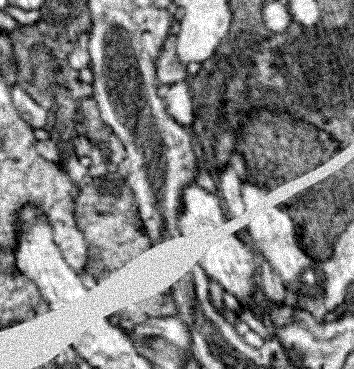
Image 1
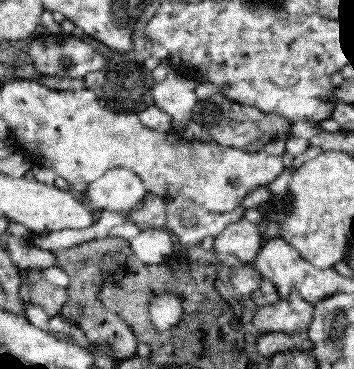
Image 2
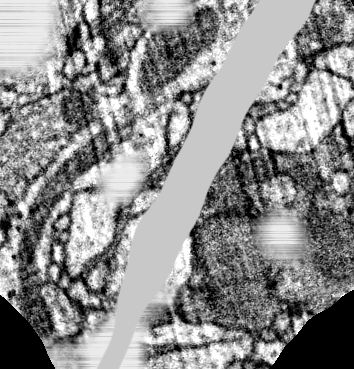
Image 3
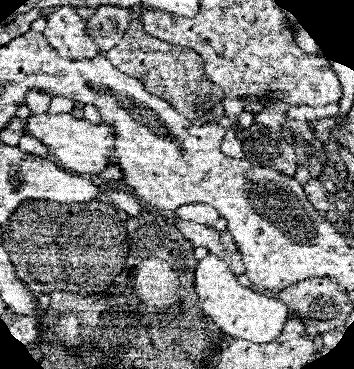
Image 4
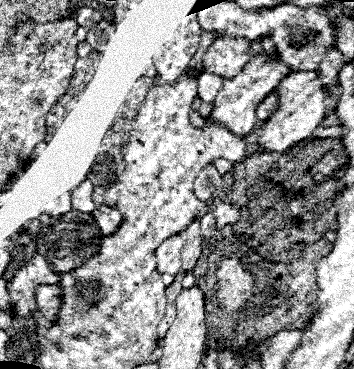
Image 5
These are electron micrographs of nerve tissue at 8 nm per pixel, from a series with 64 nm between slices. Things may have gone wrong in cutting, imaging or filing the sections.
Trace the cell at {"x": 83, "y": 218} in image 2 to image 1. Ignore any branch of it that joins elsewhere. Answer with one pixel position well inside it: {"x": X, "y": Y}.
{"x": 205, "y": 21}

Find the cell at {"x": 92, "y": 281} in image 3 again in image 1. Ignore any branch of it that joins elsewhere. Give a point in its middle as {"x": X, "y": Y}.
{"x": 274, "y": 286}

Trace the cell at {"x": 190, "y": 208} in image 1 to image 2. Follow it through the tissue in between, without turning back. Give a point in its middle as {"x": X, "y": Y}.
{"x": 282, "y": 264}

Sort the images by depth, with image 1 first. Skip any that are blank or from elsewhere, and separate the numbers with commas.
1, 3, 4, 5, 2

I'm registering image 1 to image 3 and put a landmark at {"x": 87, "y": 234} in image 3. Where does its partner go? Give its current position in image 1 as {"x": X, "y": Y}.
{"x": 238, "y": 270}

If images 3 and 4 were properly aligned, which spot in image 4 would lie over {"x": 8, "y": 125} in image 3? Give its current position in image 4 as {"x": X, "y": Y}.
{"x": 180, "y": 49}

